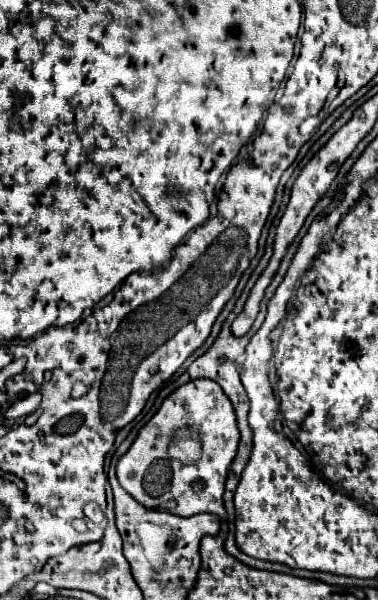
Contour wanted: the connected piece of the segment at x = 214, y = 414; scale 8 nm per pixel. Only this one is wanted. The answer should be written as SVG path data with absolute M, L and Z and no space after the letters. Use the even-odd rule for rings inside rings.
M200 378L180 386L162 402L160 410L138 432L130 450L118 460L116 474L120 486L146 508L168 510L176 516L212 512L226 518L222 494L236 450L238 424L234 406L214 380ZM182 428L186 430L186 438L196 438L200 442L200 456L194 462L184 462L168 454L176 432ZM168 504L172 504L172 510Z

